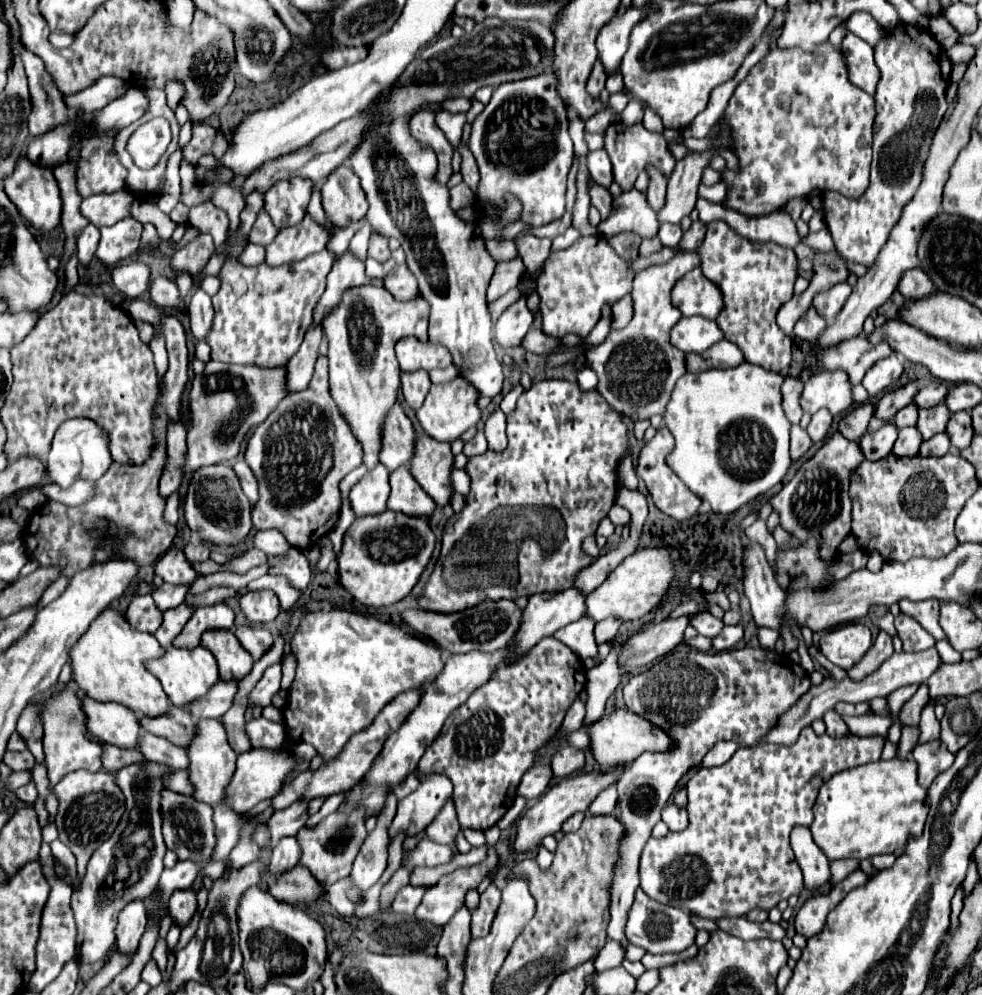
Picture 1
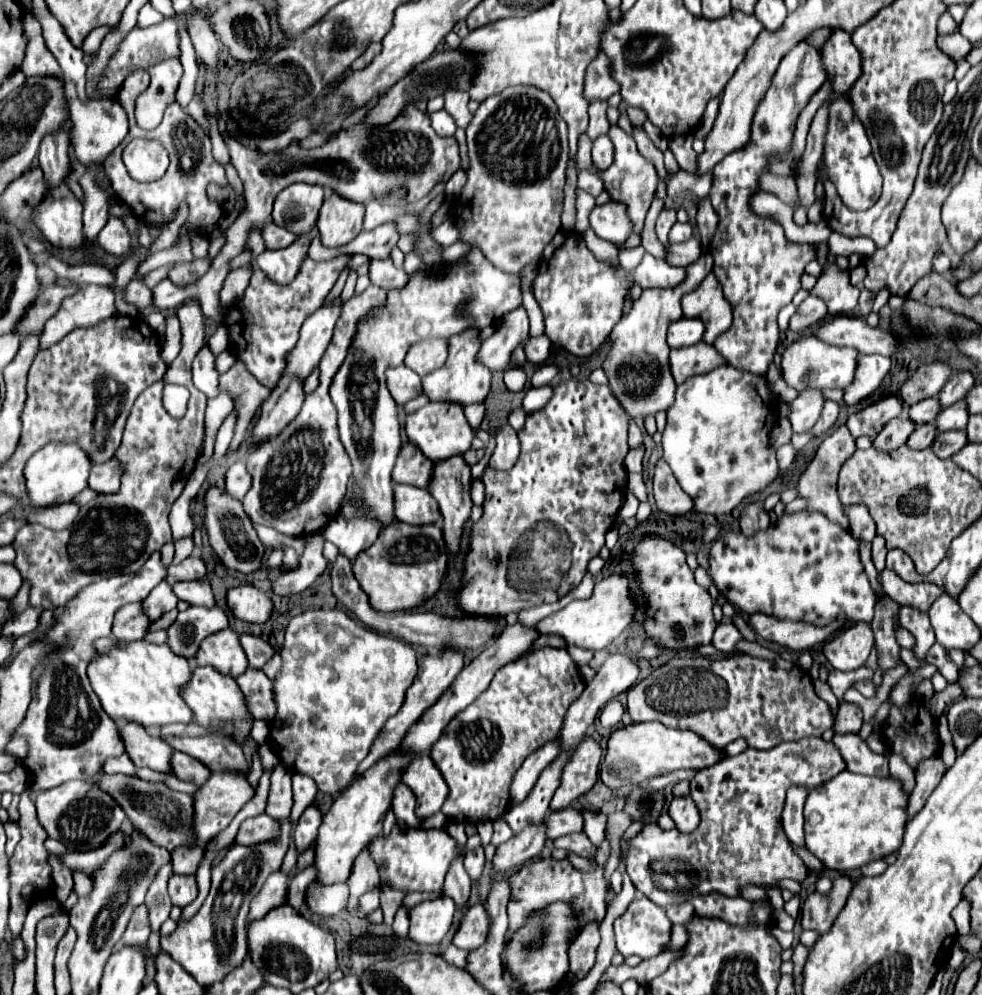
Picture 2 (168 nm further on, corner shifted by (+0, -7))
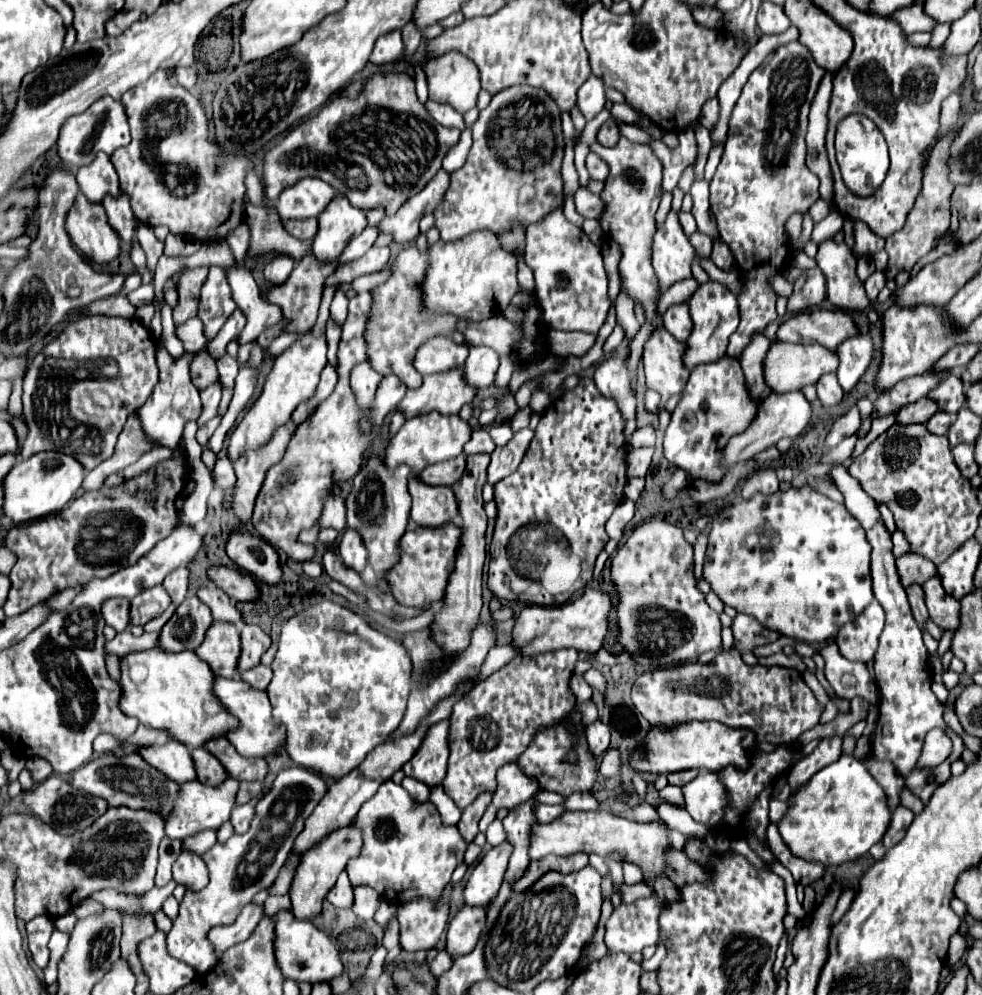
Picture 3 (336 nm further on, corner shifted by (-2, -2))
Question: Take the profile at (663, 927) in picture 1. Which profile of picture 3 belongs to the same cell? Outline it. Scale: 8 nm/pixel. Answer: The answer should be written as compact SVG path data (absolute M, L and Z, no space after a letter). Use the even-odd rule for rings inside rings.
M658 896L616 906L606 922L608 950L632 954L642 952L646 946L656 946L660 940L658 918L662 910L664 902Z

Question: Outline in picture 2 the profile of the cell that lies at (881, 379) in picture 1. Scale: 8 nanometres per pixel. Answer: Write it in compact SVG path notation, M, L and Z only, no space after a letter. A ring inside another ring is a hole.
M860 355L854 381L844 389L844 405L854 405L876 391L890 371L890 359L882 355Z

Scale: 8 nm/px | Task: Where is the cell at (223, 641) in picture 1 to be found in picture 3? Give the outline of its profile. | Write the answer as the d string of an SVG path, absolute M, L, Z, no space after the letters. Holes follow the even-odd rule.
M216 620L206 632L206 638L202 646L198 646L196 654L210 666L216 676L234 678L238 674L240 658L240 632L236 624Z

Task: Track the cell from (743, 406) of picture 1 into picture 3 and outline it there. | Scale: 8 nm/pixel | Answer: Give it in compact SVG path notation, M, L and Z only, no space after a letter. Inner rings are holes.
M724 356L718 362L696 366L664 434L666 460L676 468L686 470L694 480L720 484L728 472L722 466L722 450L732 436L750 428L750 422L756 418L756 410L758 406L748 394L746 378L736 358Z

